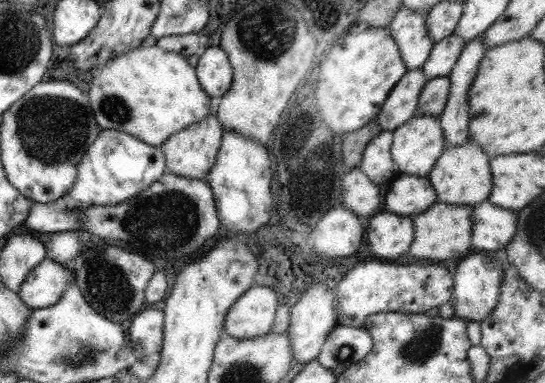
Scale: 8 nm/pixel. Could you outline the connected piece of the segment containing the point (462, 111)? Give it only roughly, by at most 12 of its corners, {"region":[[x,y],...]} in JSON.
{"region":[[468,41],[448,73],[437,116],[445,148],[468,137],[468,89],[485,54]]}

